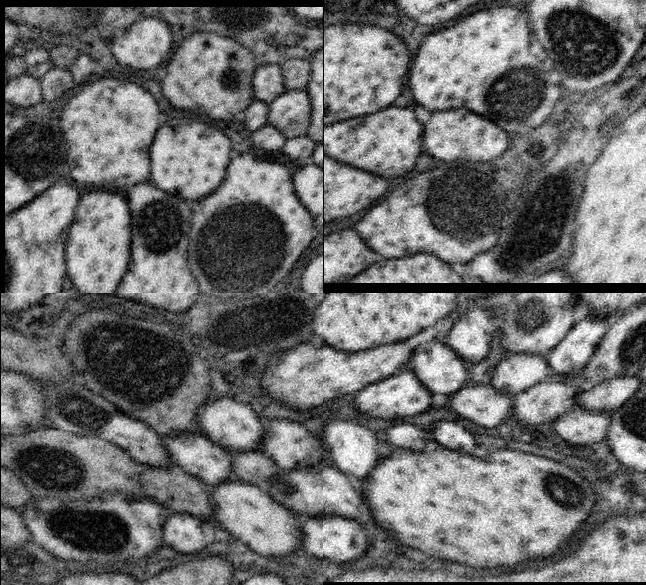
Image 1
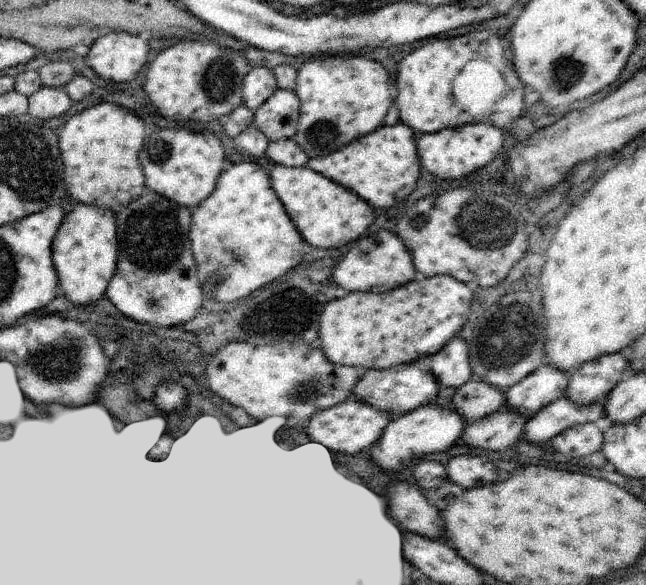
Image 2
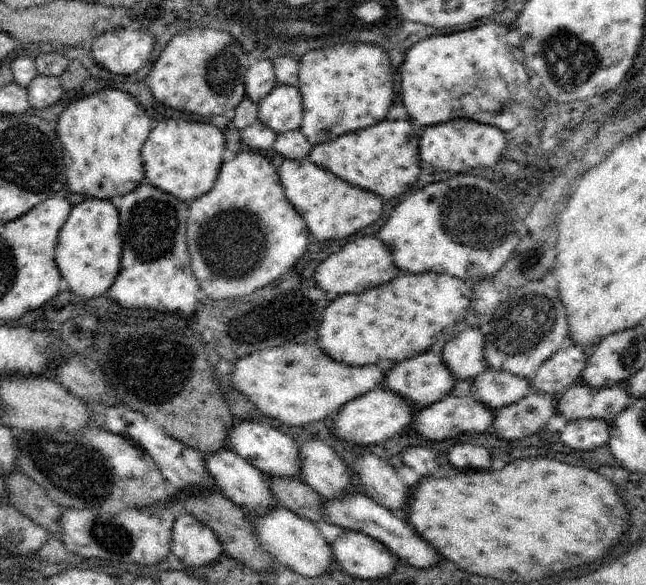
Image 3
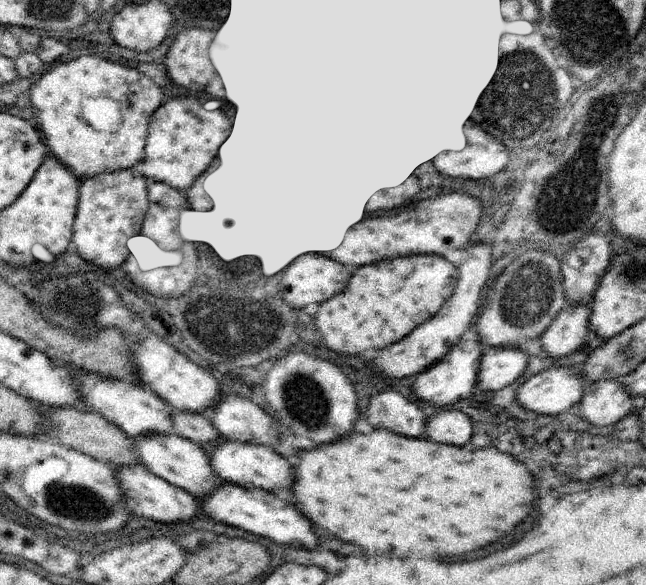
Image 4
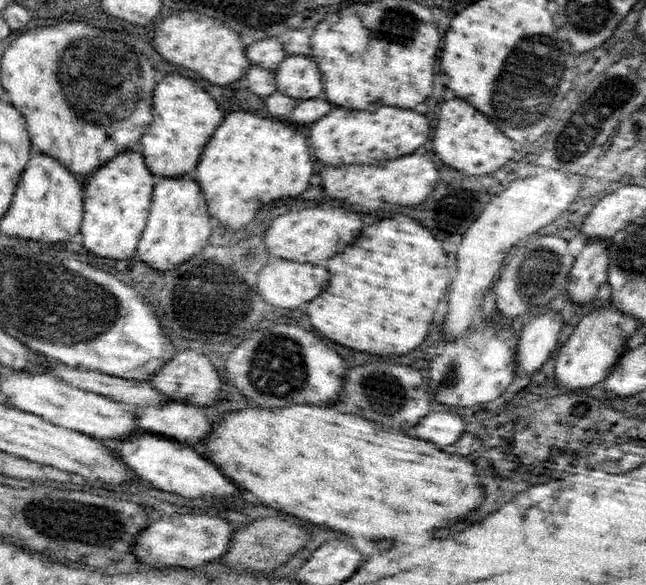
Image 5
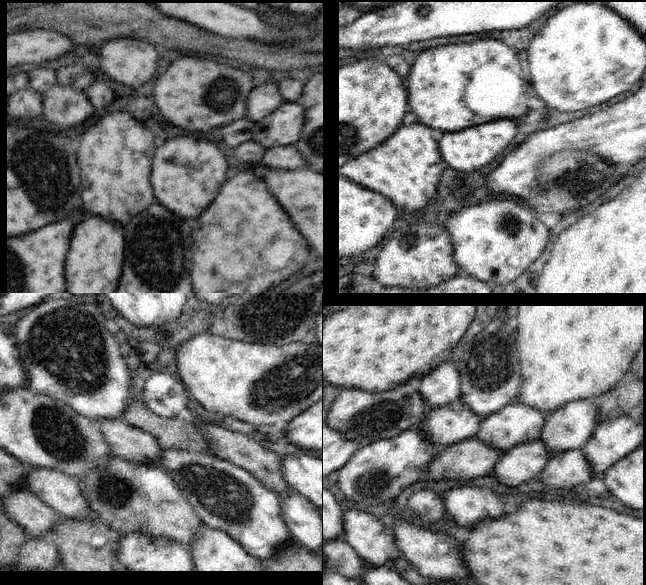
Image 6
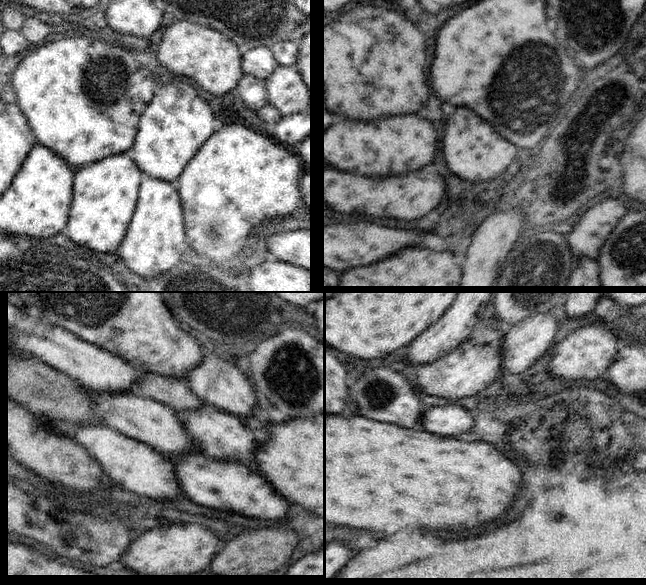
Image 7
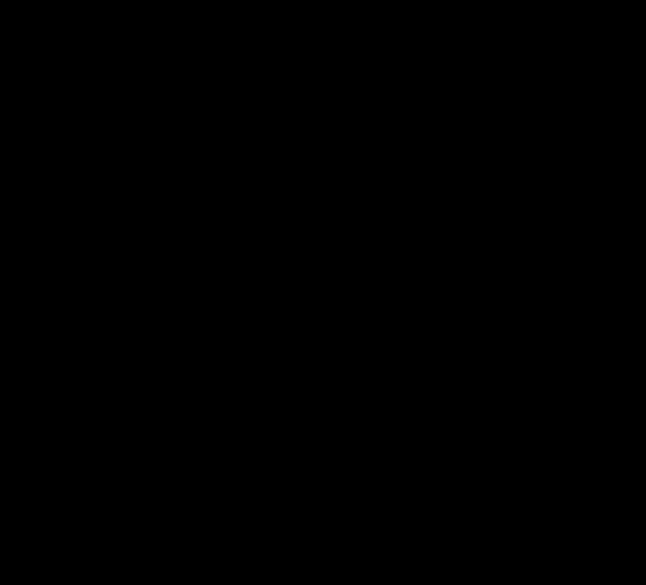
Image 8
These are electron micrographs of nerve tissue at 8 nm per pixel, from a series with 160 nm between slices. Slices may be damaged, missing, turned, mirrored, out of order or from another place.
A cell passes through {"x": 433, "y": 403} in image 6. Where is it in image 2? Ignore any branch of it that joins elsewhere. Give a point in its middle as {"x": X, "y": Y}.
{"x": 452, "y": 366}

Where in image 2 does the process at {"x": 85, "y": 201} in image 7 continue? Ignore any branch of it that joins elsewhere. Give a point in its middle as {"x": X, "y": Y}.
{"x": 85, "y": 252}

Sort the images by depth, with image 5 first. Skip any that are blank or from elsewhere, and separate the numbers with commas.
5, 7, 4, 1, 3, 2, 6

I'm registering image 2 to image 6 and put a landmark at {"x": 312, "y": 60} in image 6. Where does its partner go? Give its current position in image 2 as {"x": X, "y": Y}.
{"x": 302, "y": 53}

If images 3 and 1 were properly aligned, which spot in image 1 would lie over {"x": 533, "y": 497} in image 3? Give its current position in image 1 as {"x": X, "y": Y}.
{"x": 523, "y": 495}

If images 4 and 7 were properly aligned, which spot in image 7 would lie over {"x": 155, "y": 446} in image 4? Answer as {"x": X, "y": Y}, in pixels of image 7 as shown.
{"x": 166, "y": 432}

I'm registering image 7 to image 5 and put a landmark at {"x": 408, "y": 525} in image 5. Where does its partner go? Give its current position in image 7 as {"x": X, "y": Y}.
{"x": 413, "y": 509}

